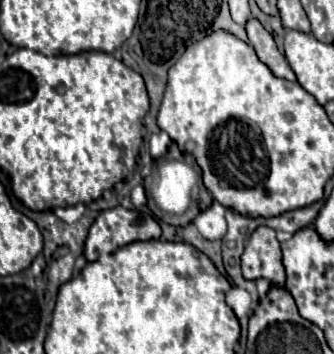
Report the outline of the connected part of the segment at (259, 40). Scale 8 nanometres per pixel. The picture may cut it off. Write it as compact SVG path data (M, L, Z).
M250 17L250 21L246 21L246 31L248 31L248 39L250 39L252 47L256 49L260 61L266 63L274 75L288 79L288 81L296 81L294 73L290 73L290 65L286 65L286 59L280 55L272 35L262 27L262 23L258 19Z

